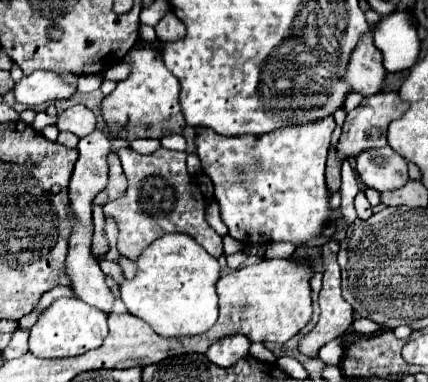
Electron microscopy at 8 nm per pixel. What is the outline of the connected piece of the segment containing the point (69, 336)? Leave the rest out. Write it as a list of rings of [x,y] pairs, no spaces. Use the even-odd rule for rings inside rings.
[[[58,298],[52,302],[40,320],[30,328],[28,350],[38,358],[66,358],[80,356],[88,350],[98,348],[108,336],[108,324],[104,312],[84,304],[80,298]]]

